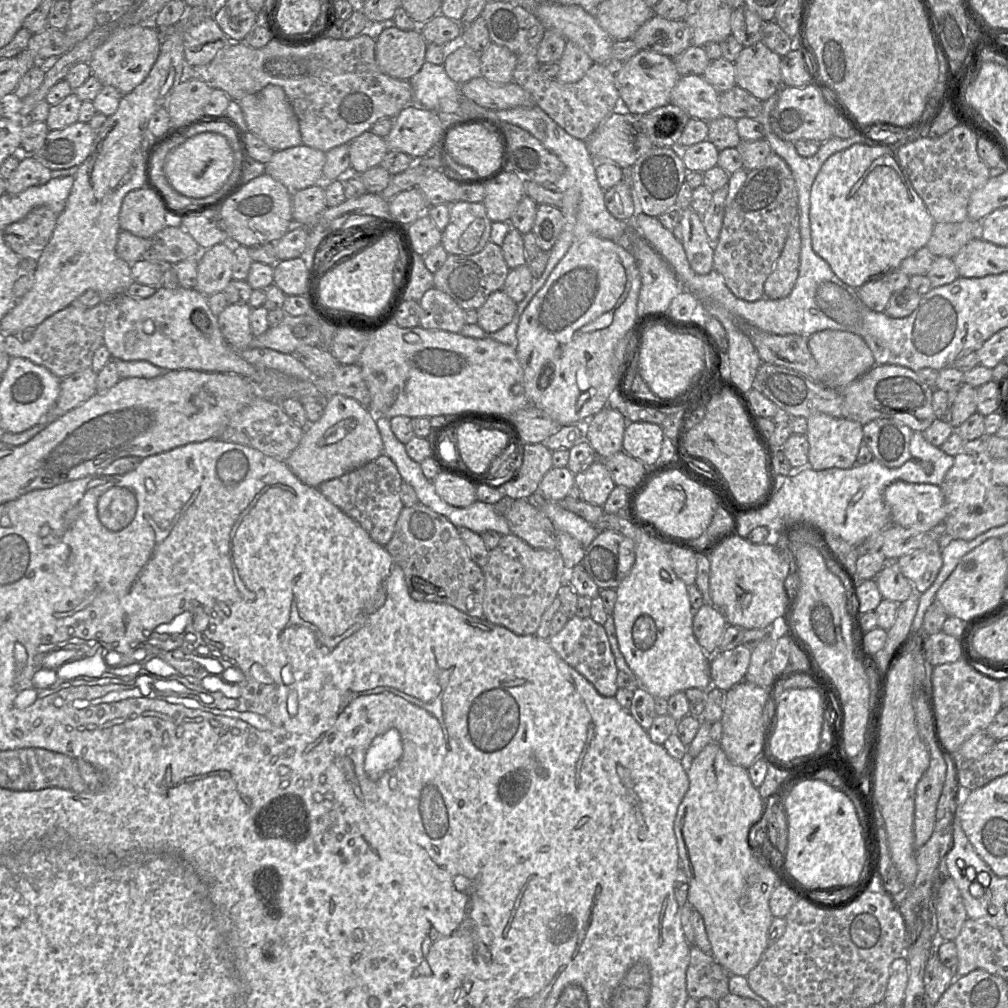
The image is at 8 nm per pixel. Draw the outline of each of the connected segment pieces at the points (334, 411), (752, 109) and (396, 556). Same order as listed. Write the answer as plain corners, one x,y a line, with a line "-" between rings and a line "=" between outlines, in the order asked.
342,394
323,398
322,417
306,426
298,447
285,461
303,483
317,488
322,483
341,477
383,454
383,442
376,416
369,408
=
737,85
719,94
719,107
722,116
756,119
762,112
763,102
=
421,504
403,507
385,549
403,571
409,596
422,603
448,604
469,616
484,618
485,577
470,557
458,528

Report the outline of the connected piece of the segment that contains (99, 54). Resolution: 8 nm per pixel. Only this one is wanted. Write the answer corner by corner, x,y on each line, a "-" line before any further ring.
151,23
115,28
89,61
91,73
103,86
113,86
126,95
148,76
160,53
161,41
159,30

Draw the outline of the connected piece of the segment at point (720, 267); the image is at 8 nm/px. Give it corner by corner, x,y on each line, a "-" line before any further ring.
771,153
761,165
747,172
747,178
740,190
737,192
734,200
731,202
730,205
727,205
725,207
725,213
720,235
718,241
714,244
713,269
715,269
723,276
726,286
737,298
749,302
754,302
764,297
764,283
769,274
771,273
775,262
781,254
781,251
784,247
788,235
790,225
795,217
799,218
798,192
791,170
787,163
780,156
775,153

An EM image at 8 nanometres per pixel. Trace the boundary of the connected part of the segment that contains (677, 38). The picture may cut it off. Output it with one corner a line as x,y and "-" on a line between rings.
653,15
633,35
639,50
675,57
691,46
692,33
686,22

